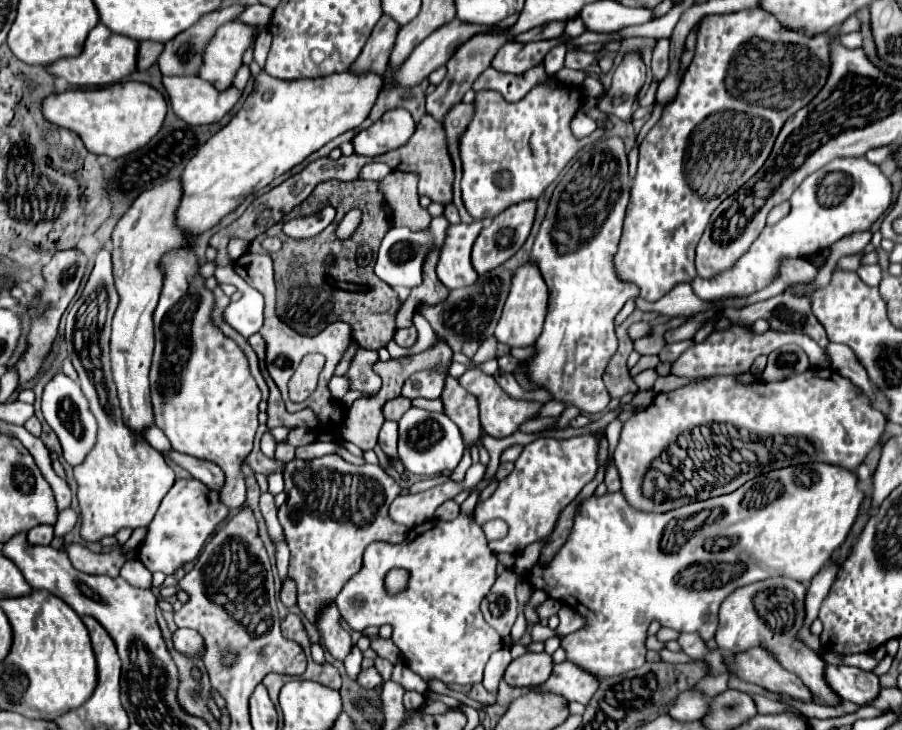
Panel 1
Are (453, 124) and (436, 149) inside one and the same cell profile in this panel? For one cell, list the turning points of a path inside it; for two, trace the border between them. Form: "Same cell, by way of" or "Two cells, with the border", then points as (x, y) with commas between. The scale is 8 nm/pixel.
Two cells, with the border (442, 124), (446, 138), (446, 145), (447, 148), (449, 148), (449, 154), (453, 163), (455, 174), (455, 179), (453, 182), (452, 202)

